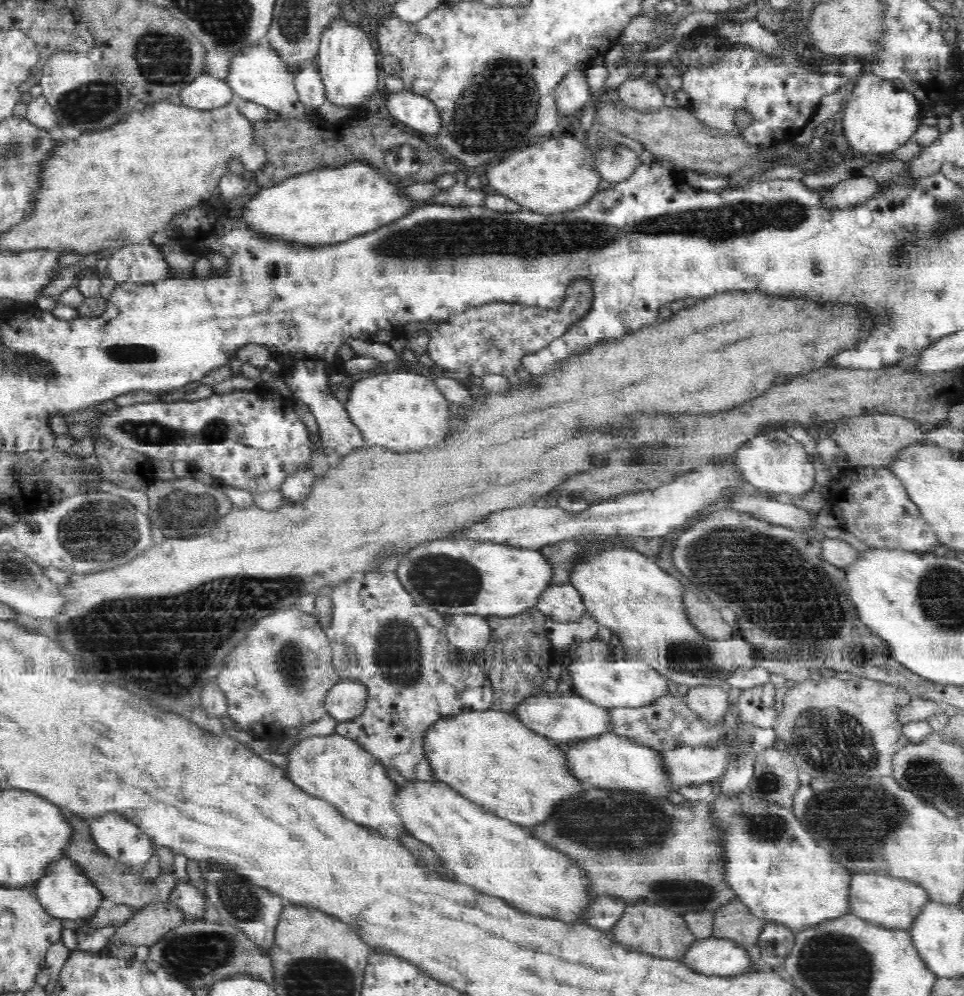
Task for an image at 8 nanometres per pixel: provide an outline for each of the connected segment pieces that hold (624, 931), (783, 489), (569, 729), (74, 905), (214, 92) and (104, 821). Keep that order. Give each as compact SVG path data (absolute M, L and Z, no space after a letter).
M646 900L626 907L622 918L616 922L611 931L618 942L631 950L677 961L682 961L687 956L691 946L699 940L695 934L692 934L683 915L668 910L659 902Z
M772 426L746 442L738 454L739 470L747 475L751 488L768 490L770 494L808 494L815 488L816 470L804 446L790 436L786 427Z
M574 691L556 694L556 696L550 696L550 698L548 696L527 698L526 702L522 702L518 706L514 715L520 721L527 723L538 734L547 736L556 742L568 744L588 741L591 738L599 737L601 734L611 732L616 721L611 710L597 706L594 702L590 702L590 700Z
M68 856L52 863L47 873L34 884L40 902L44 908L56 918L70 920L88 919L102 906L108 904L103 891L95 885L92 878L88 878L78 862Z
M204 74L180 88L180 94L177 95L177 101L184 108L199 111L224 106L234 98L227 83Z
M106 812L89 824L96 844L112 858L122 858L140 869L152 854L150 837L118 812Z

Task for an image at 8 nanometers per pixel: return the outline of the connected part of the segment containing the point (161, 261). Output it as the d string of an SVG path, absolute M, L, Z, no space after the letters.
M149 240L113 250L107 259L109 278L115 282L152 282L168 277L169 266L159 246Z

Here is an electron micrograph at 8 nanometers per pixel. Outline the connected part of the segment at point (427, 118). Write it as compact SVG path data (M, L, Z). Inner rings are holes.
M390 91L386 98L386 106L392 119L399 120L426 136L436 134L437 127L440 126L436 107L425 96L416 94L416 91Z

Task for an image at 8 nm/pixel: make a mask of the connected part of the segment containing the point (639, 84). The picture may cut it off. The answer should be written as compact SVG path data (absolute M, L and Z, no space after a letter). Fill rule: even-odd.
M626 80L617 88L620 96L620 104L628 109L634 109L641 113L651 113L663 109L664 95L658 92L656 86L648 84L646 80Z

